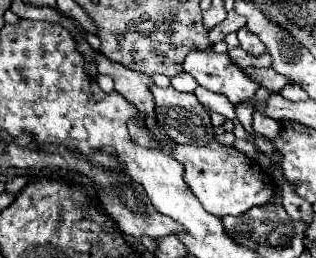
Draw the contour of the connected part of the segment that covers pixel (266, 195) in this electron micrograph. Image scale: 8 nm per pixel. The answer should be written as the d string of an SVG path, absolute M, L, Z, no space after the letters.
M137 113L129 123L129 135L131 139L135 139L141 147L155 147L165 151L167 155L171 155L173 159L177 159L183 167L185 167L185 183L187 187L193 191L193 195L201 201L201 205L215 217L225 217L225 215L243 215L245 211L249 211L255 205L265 205L271 201L275 187L269 181L263 181L259 177L259 173L253 171L253 163L251 159L247 159L243 153L239 153L235 147L227 147L221 145L217 141L211 141L205 147L199 145L179 145L175 143L173 147L167 143L161 143L153 129L147 125L145 115Z

